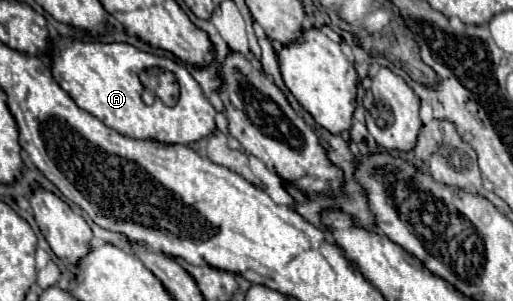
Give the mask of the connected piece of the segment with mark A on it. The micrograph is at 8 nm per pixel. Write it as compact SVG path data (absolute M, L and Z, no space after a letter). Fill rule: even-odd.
M58 37L52 41L48 51L50 71L56 83L76 101L76 105L94 117L98 117L104 125L116 129L124 137L132 139L156 139L160 143L192 143L202 137L208 137L216 131L214 123L214 107L202 93L200 85L194 81L190 71L168 57L158 57L146 51L140 51L128 43L102 43L102 41L78 41L68 37ZM148 67L164 67L174 73L180 85L180 99L174 107L156 101L154 105L144 105L140 99L142 83L138 75Z

